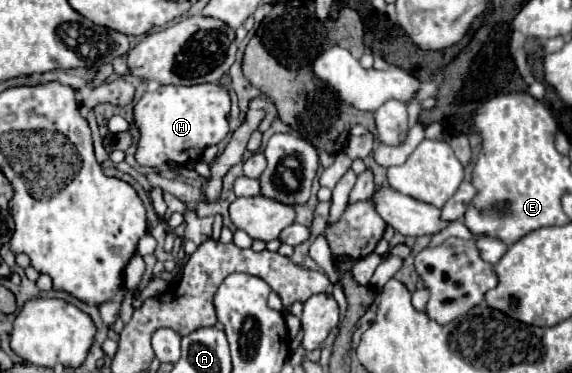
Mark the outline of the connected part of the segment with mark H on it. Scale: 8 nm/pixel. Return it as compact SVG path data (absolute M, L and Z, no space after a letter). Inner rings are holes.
M218 84L152 86L134 106L134 120L140 130L136 160L142 166L158 166L164 162L196 162L204 146L218 144L228 134L228 112L230 96Z

